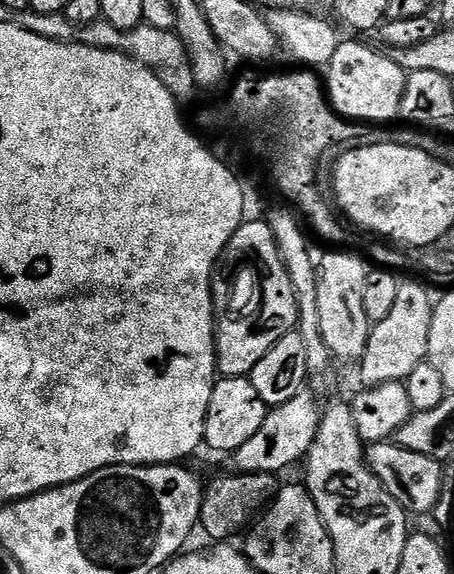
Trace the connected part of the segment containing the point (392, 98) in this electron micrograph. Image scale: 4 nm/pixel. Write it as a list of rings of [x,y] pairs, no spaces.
[[[348,40],[341,41],[340,47],[336,49],[334,52],[334,56],[332,59],[328,61],[326,67],[326,73],[328,73],[328,78],[326,74],[326,93],[331,101],[332,109],[336,111],[337,114],[349,119],[349,120],[359,120],[364,124],[385,124],[384,122],[388,122],[391,118],[394,120],[400,118],[400,105],[402,104],[402,96],[404,95],[404,89],[406,88],[406,80],[408,79],[408,74],[402,67],[398,64],[394,64],[394,60],[391,56],[389,56],[383,49],[375,50],[372,46],[367,46],[364,43],[364,40],[356,40],[360,42],[348,42]]]

